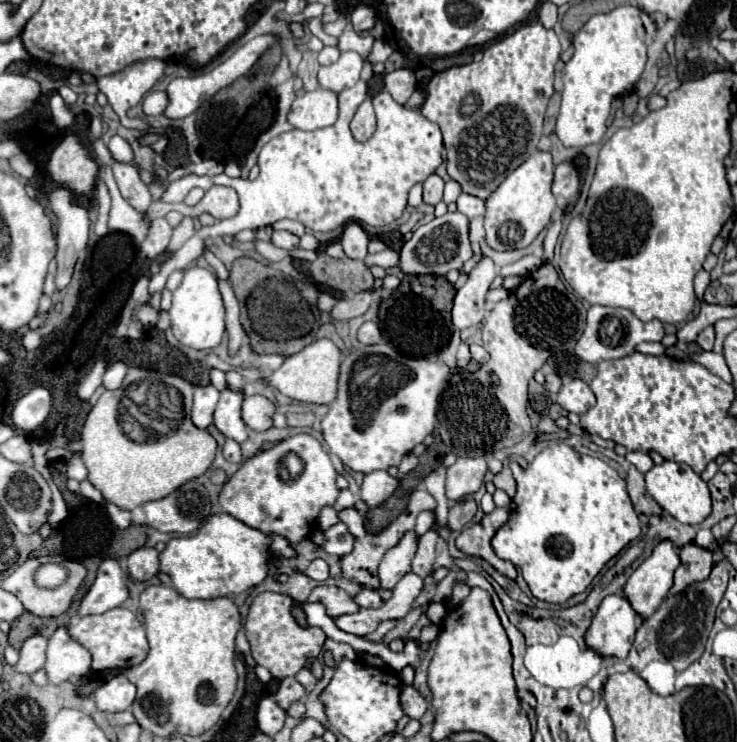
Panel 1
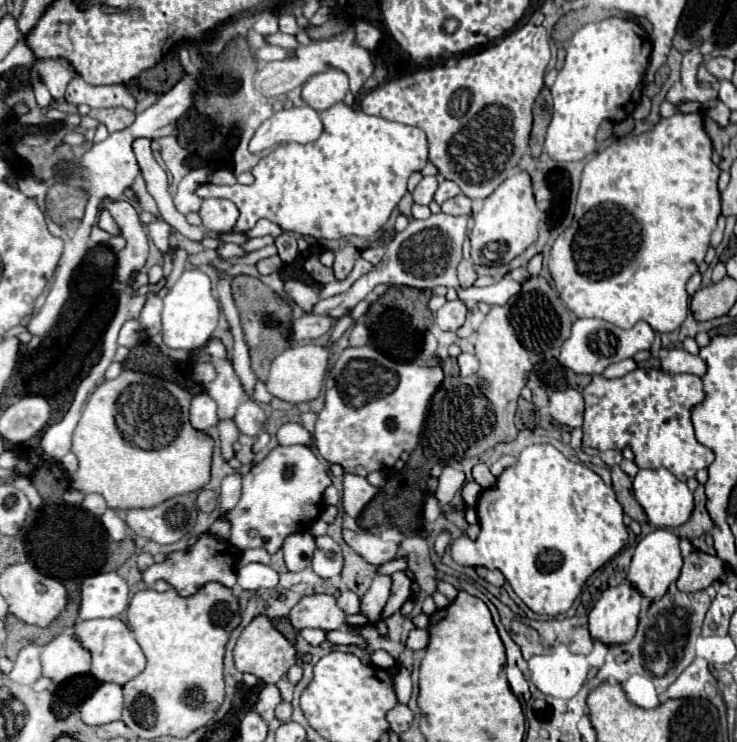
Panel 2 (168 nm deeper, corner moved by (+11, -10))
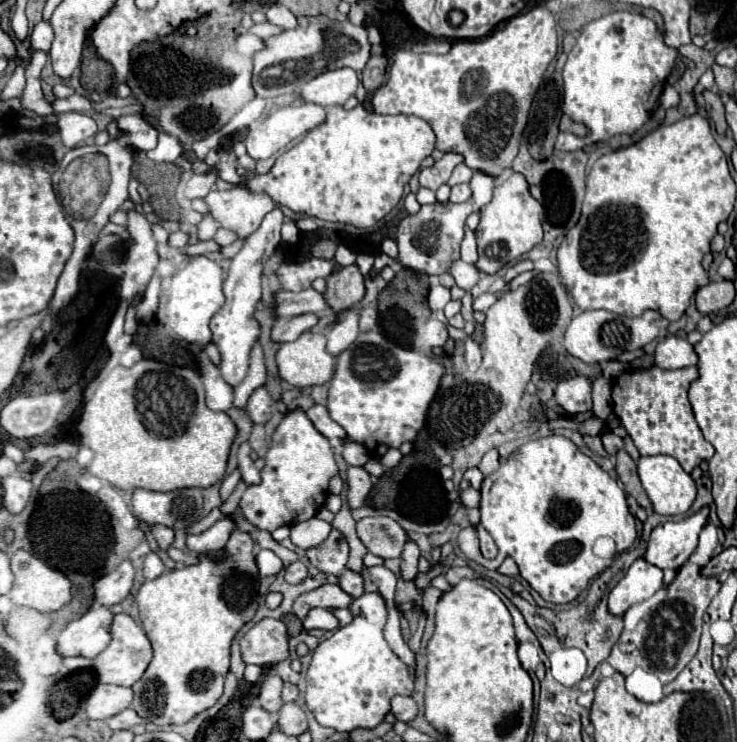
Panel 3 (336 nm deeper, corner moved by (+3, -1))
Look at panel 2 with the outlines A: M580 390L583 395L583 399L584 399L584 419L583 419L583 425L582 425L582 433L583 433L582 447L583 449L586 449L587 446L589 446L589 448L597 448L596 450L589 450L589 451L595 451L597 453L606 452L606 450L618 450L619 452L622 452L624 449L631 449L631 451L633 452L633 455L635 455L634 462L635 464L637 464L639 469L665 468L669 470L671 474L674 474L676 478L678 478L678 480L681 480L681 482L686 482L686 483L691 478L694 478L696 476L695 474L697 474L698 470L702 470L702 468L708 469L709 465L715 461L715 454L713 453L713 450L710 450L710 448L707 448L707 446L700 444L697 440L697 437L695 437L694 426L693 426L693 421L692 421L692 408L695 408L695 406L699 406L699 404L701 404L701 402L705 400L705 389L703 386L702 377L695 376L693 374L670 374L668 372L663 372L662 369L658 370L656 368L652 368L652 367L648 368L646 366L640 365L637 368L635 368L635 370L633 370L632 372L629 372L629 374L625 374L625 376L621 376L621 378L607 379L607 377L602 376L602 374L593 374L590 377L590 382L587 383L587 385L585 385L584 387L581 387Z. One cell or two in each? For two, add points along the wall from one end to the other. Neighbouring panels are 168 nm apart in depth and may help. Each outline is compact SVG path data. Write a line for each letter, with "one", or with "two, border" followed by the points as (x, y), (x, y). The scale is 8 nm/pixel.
A: one

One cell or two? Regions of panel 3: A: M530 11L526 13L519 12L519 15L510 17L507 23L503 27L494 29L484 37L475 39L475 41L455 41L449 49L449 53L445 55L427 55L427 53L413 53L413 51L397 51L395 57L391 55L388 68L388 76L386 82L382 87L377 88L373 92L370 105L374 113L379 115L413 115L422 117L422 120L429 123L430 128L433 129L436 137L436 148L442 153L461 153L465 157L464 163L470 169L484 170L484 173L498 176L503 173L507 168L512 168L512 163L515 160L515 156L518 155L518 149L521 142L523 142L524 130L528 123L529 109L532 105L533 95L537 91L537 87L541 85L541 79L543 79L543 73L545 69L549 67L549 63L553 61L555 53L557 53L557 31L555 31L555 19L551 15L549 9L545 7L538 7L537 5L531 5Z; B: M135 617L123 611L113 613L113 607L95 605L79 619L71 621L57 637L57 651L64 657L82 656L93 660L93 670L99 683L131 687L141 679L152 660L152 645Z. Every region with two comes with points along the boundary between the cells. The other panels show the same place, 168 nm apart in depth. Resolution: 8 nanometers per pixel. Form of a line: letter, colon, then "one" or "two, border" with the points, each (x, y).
A: one
B: two, border (115, 613), (111, 624), (110, 642), (93, 660)

